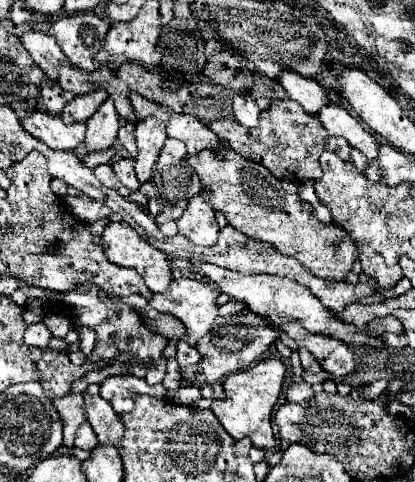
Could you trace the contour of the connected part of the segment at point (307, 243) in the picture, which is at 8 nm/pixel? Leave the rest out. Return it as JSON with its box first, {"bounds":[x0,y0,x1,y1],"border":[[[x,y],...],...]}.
{"bounds":[187,138,359,280],"border":[[[219,138],[219,142],[223,154],[217,154],[217,150],[201,150],[201,154],[187,158],[199,174],[201,198],[213,210],[225,214],[229,226],[241,230],[249,238],[269,242],[281,250],[281,254],[291,256],[309,268],[315,276],[345,280],[353,262],[359,258],[357,246],[349,234],[335,224],[319,222],[312,214],[313,206],[303,202],[299,194],[287,194],[281,188],[281,182],[265,166],[237,154],[223,138]]]}

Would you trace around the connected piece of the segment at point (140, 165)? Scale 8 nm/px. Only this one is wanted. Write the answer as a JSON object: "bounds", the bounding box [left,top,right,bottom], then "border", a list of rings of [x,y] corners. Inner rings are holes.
{"bounds":[135,116,167,182],"border":[[[153,116],[139,120],[135,124],[135,142],[137,142],[137,164],[135,164],[135,172],[137,172],[137,180],[149,182],[151,178],[151,170],[153,164],[163,148],[167,140],[167,132],[165,132],[165,124]]]}

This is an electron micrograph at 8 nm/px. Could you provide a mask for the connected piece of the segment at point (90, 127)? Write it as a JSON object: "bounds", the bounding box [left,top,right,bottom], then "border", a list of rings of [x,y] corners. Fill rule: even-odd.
{"bounds":[83,98,119,154],"border":[[[107,98],[99,106],[99,110],[87,120],[87,134],[83,140],[85,152],[91,154],[113,146],[117,138],[117,130],[119,130],[119,114],[113,106],[113,100]]]}

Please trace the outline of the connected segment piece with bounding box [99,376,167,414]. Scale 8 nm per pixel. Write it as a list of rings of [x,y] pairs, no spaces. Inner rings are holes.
[[[109,376],[99,384],[99,394],[105,398],[117,414],[133,410],[133,396],[135,394],[148,394],[157,399],[166,397],[167,389],[162,383],[155,386],[147,386],[143,378],[135,376]]]

